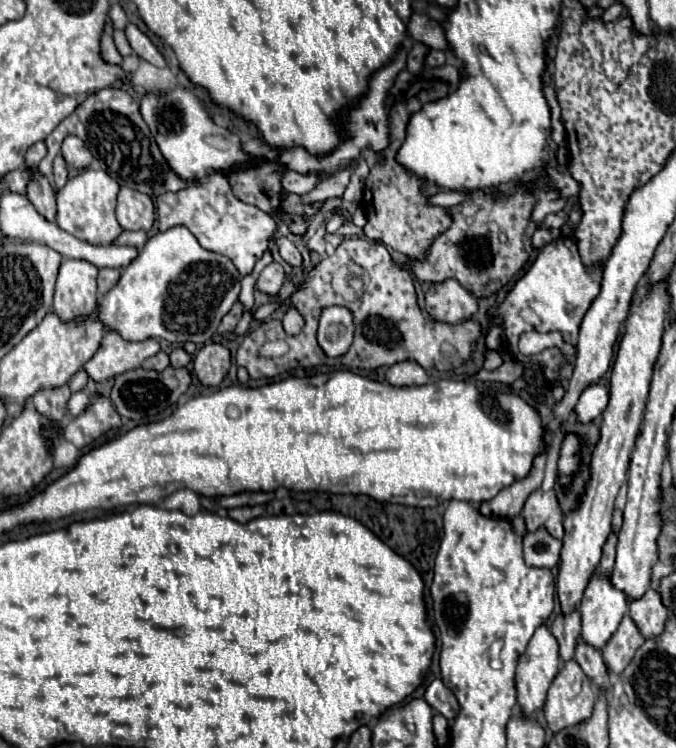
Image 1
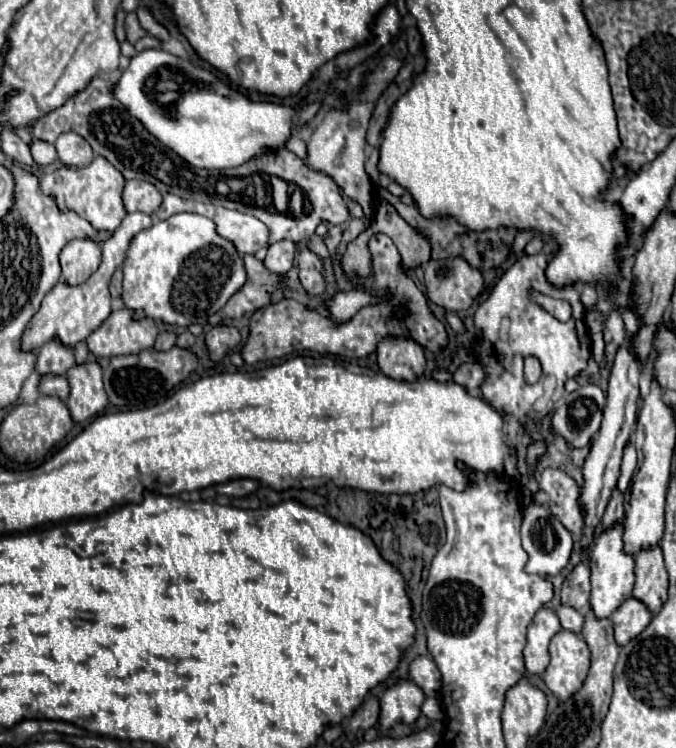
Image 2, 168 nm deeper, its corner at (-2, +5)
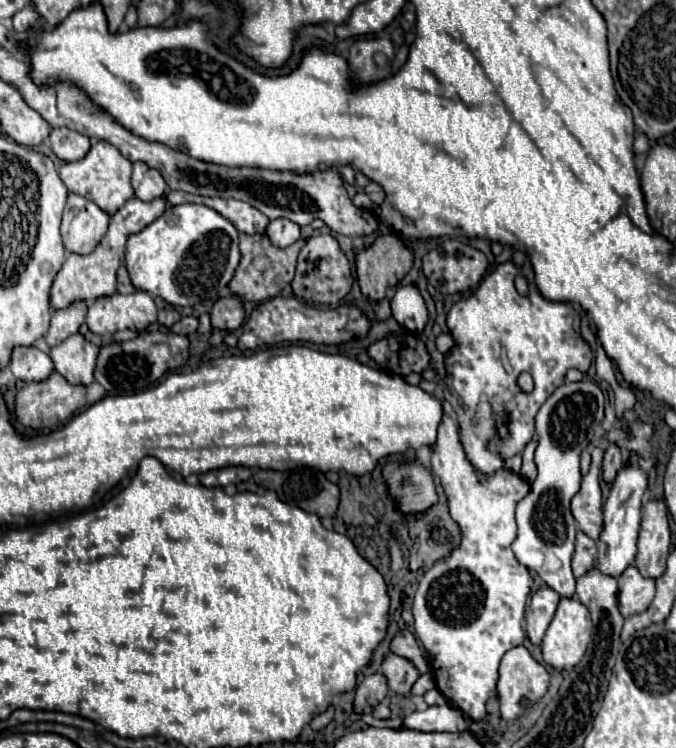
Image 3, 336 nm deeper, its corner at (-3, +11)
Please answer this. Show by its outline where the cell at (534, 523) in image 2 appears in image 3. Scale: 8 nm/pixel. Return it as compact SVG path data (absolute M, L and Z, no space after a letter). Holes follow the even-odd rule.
M594 381L560 385L536 415L540 441L534 461L538 465L538 477L530 485L530 493L516 507L518 537L512 543L512 551L522 565L536 571L560 597L576 597L576 579L570 569L576 521L570 513L570 499L580 489L580 453L592 441L602 419L604 393Z

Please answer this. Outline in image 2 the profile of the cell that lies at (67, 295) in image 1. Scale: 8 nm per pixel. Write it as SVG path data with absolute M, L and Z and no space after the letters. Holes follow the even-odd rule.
M71 239L61 249L61 267L65 283L83 283L101 263L101 245L93 239Z

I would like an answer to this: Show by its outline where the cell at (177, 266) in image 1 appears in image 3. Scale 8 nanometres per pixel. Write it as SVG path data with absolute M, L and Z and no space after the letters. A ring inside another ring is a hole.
M176 205L154 223L128 237L126 269L138 291L164 299L172 307L210 307L228 293L228 283L238 269L240 249L236 227L204 205Z

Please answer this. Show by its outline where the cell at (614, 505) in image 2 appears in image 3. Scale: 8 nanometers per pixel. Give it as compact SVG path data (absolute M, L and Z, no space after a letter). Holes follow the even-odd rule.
M610 445L604 453L604 461L602 461L602 479L604 483L610 487L614 483L614 477L620 473L624 465L624 459L622 459L622 453L616 445Z

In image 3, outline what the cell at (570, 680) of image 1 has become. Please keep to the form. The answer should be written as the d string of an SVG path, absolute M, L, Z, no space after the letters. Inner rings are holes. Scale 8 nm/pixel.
M560 599L556 615L544 635L544 661L556 671L568 671L582 661L590 643L590 613L578 599Z

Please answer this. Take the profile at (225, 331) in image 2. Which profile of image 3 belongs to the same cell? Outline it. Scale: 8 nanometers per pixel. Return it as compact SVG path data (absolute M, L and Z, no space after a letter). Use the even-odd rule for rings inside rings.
M228 295L220 301L216 301L212 313L212 327L220 329L220 331L236 331L242 321L244 321L244 307L242 307L242 299Z

